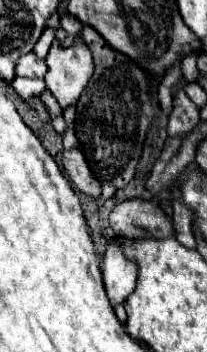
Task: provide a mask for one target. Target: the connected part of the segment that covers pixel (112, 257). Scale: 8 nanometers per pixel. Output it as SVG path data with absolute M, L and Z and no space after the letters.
M108 246L102 262L102 278L112 306L122 304L136 286L136 266L126 260L118 246Z

